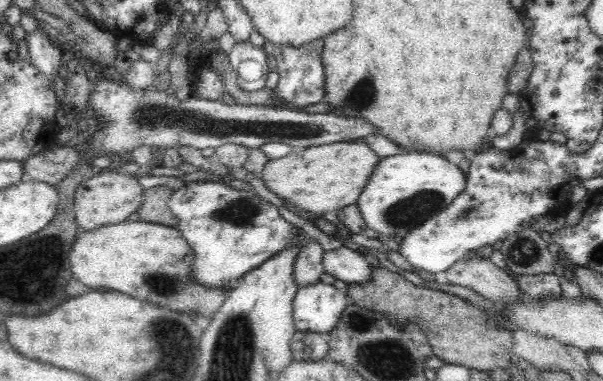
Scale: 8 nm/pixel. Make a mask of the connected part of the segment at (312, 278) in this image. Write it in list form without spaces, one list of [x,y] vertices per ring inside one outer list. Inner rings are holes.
[[[311,239],[307,246],[297,253],[293,277],[299,290],[319,284],[320,276],[324,273],[323,253],[323,248],[314,239]]]

